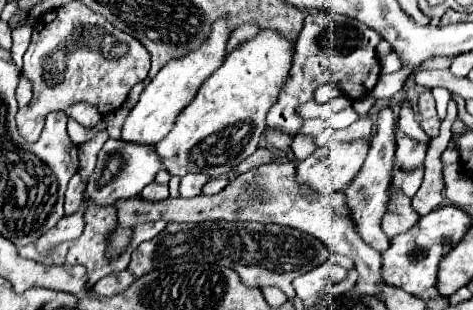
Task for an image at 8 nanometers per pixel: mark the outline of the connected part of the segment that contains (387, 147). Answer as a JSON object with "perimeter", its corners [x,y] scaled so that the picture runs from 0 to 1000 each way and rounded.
{"perimeter":[[[810,352],[797,377],[797,429],[789,442],[780,500],[772,513],[772,532],[763,539],[763,558],[729,603],[729,661],[738,674],[738,700],[746,700],[746,719],[755,726],[755,752],[763,752],[763,771],[810,816],[822,797],[822,771],[805,739],[805,700],[822,655],[822,584],[831,565],[831,500],[835,500],[835,397],[839,371],[831,352]]]}

